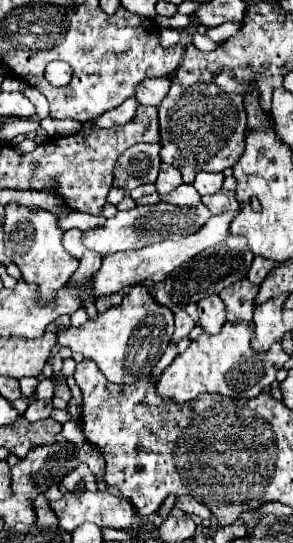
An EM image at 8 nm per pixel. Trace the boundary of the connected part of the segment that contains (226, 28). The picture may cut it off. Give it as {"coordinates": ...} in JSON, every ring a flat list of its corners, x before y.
{"coordinates":[[223,23,223,25,217,25,217,27,209,27,207,29,207,37,213,39,215,43,223,43,227,37,231,37,237,29,237,23]]}

